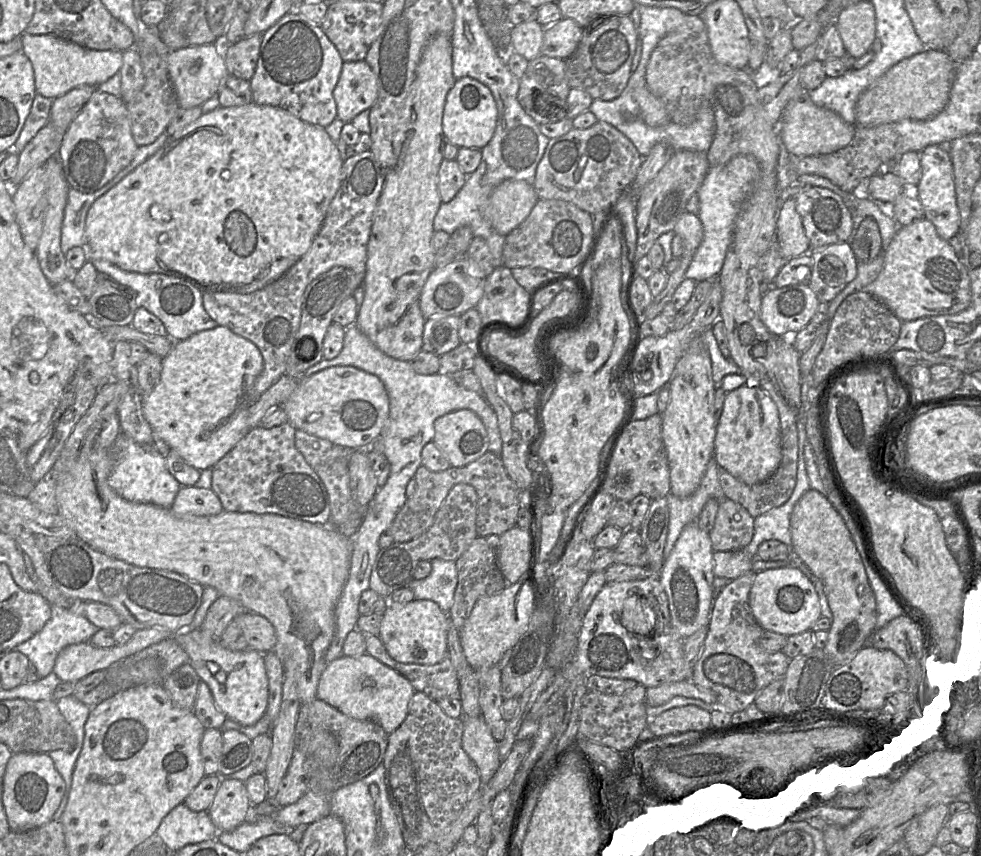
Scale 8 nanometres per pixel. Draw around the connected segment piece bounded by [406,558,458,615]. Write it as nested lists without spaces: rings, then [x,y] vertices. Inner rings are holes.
[[[434,558],[430,562],[430,574],[421,580],[413,578],[406,587],[412,590],[414,600],[432,600],[449,615],[458,583],[456,563],[441,558]]]

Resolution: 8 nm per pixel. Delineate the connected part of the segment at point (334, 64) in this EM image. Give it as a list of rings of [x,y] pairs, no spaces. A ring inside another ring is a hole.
[[[293,10],[282,16],[262,34],[257,66],[250,80],[252,102],[283,108],[305,122],[327,127],[337,118],[333,91],[339,80],[343,63],[338,50],[321,27],[308,22]]]

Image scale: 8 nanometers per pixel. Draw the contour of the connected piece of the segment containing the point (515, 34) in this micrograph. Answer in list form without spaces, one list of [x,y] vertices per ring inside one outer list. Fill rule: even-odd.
[[[534,18],[515,25],[510,33],[510,50],[528,61],[540,55],[544,27]]]

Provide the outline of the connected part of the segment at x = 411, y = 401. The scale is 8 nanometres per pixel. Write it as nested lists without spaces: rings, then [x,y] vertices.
[[[356,324],[345,328],[343,348],[335,358],[321,360],[308,368],[303,376],[309,377],[332,366],[353,366],[377,376],[383,382],[389,398],[389,416],[382,435],[385,441],[384,455],[390,463],[390,473],[386,483],[378,487],[374,498],[368,505],[362,524],[352,538],[353,549],[349,575],[335,605],[335,632],[325,652],[326,662],[343,655],[344,640],[347,634],[356,628],[359,599],[362,592],[369,588],[373,565],[381,549],[378,543],[379,537],[390,527],[407,499],[407,483],[414,477],[416,470],[421,465],[423,447],[433,440],[435,420],[452,411],[471,410],[481,419],[486,429],[488,451],[500,457],[502,452],[502,439],[497,416],[483,395],[459,386],[451,375],[444,372],[431,375],[416,373],[409,361],[394,359],[379,350]]]

